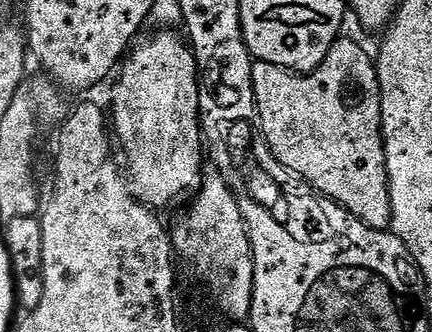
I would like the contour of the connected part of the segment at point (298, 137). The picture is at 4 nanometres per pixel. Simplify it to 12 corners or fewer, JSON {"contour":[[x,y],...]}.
{"contour":[[374,58],[253,61],[271,157],[372,230],[392,205]]}

